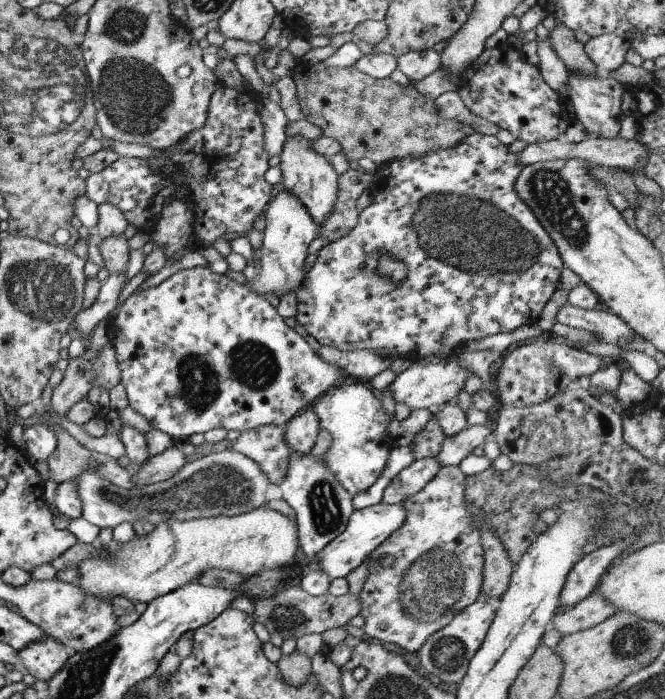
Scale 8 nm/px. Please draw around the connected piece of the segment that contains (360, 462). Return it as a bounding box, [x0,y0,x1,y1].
[309,380,396,495]

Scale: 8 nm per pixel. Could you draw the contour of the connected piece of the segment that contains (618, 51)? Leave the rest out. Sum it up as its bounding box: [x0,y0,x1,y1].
[584,34,631,73]

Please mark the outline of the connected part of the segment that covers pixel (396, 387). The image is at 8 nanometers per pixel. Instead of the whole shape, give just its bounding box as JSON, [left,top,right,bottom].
[388,356,472,410]

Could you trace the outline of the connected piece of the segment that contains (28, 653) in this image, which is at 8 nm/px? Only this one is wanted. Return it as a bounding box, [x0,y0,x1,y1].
[18,637,65,681]

